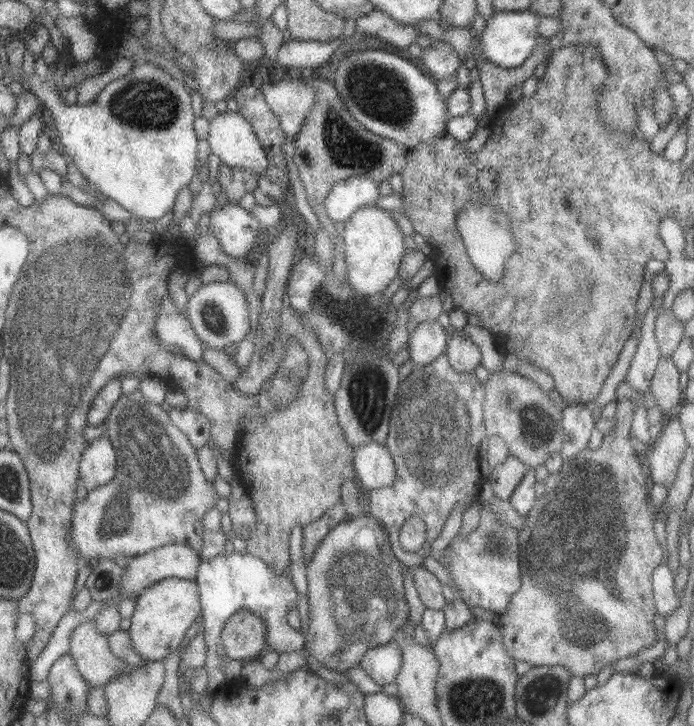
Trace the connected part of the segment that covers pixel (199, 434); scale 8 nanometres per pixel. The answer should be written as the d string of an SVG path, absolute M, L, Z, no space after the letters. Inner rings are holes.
M172 408L168 418L173 426L187 438L193 449L197 450L207 444L210 425L203 414L190 409Z

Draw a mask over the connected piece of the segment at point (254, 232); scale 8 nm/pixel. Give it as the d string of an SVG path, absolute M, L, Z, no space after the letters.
M225 203L208 214L208 228L215 234L225 254L244 261L251 260L259 235L258 222L238 203Z

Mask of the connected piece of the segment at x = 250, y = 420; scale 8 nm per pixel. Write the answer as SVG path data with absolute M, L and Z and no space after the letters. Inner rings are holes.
M283 304L279 316L281 316L279 325L273 335L269 352L263 354L263 358L267 358L267 364L271 362L271 368L267 368L267 376L269 376L269 370L278 370L279 359L283 357L285 345L289 339L295 339L305 351L308 366L306 376L300 382L301 386L296 386L296 398L293 398L292 402L286 404L282 410L271 410L262 418L241 416L238 419L237 444L236 452L234 452L236 456L230 462L236 477L241 480L245 488L245 494L251 502L250 508L254 515L253 529L249 537L244 540L245 553L264 560L265 564L268 564L277 575L281 575L281 572L285 572L287 568L288 538L291 528L295 526L302 528L309 522L320 518L333 504L340 502L341 482L345 480L355 482L352 449L347 445L338 426L332 398L324 386L326 358L321 349L321 343L317 341L315 333L309 329L305 315Z

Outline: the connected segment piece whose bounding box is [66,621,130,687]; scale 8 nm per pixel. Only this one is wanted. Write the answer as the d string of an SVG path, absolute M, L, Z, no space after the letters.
M95 621L75 625L67 642L68 656L90 687L102 687L117 674L127 674L130 667L109 651L107 636L95 627Z

